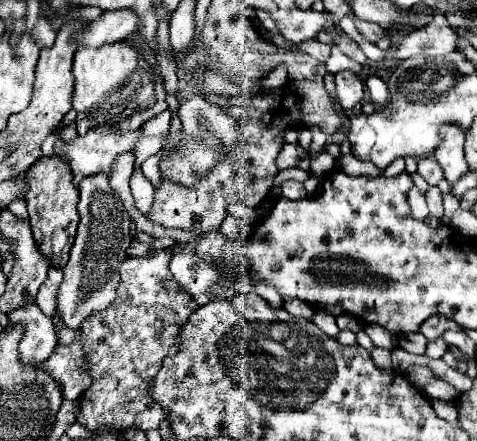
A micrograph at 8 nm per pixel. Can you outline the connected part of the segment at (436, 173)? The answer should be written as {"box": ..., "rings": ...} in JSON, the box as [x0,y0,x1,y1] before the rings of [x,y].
{"box":[418,156,444,186],"rings":[[[430,156],[418,160],[418,174],[432,186],[436,186],[444,178],[440,172],[440,164],[436,164],[436,160]]]}

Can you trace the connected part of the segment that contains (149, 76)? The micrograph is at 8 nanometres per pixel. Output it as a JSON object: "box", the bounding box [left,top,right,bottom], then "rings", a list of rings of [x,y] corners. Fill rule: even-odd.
{"box":[74,42,166,136],"rings":[[[126,42],[104,44],[100,48],[78,48],[74,54],[74,110],[78,112],[78,134],[84,136],[90,126],[106,124],[136,130],[142,122],[166,110],[164,84],[156,70]]]}

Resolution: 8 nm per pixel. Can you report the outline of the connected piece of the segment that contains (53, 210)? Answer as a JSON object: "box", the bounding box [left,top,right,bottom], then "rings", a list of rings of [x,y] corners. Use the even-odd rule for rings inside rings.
{"box":[24,156,80,268],"rings":[[[42,156],[28,170],[28,196],[24,196],[24,200],[28,204],[32,234],[34,234],[34,240],[38,244],[40,252],[44,256],[48,256],[52,260],[52,266],[56,266],[56,268],[64,268],[64,264],[68,262],[68,252],[72,248],[72,240],[74,240],[78,220],[80,220],[80,214],[76,210],[80,194],[72,182],[72,178],[74,176],[72,176],[72,170],[68,168],[68,160],[58,158],[58,156]],[[56,228],[66,228],[70,234],[70,240],[68,240],[66,248],[62,250],[62,254],[52,252],[52,232]]]}

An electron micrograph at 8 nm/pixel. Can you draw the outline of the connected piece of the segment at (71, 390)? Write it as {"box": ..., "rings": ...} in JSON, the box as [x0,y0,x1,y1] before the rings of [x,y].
{"box":[42,330,90,400],"rings":[[[76,330],[72,346],[58,346],[52,356],[42,364],[42,368],[60,382],[64,390],[64,400],[78,400],[82,392],[90,386],[90,376],[84,364],[82,332]]]}

